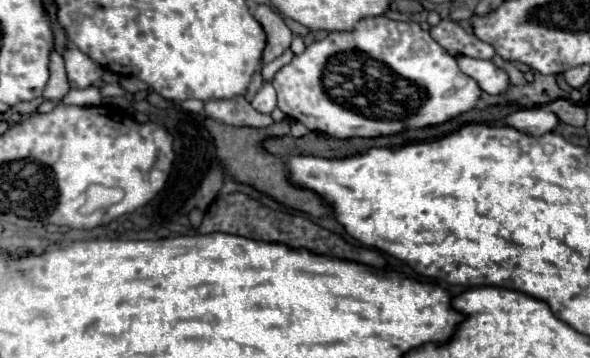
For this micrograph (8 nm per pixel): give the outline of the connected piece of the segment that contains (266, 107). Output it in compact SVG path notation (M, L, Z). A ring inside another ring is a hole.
M264 83L258 95L252 101L252 107L264 115L270 115L276 109L276 91L270 83Z

